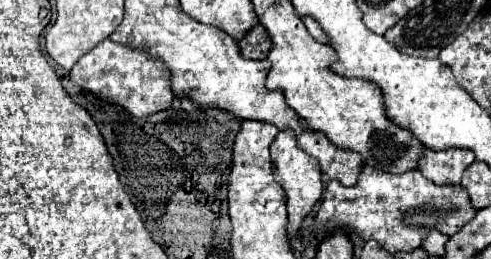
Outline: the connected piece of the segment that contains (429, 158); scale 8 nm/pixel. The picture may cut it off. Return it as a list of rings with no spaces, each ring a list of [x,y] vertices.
[[[425,150],[423,152],[423,170],[419,170],[427,180],[437,186],[461,186],[463,172],[475,160],[469,150]]]

